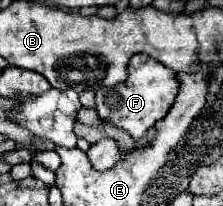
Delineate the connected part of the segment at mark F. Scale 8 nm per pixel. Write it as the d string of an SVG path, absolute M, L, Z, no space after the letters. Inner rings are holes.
M136 54L130 60L126 82L96 92L96 114L104 124L118 126L126 130L134 140L140 140L148 128L152 128L166 116L166 112L176 100L178 86L180 84L176 82L174 70L158 64L158 60L146 54Z

